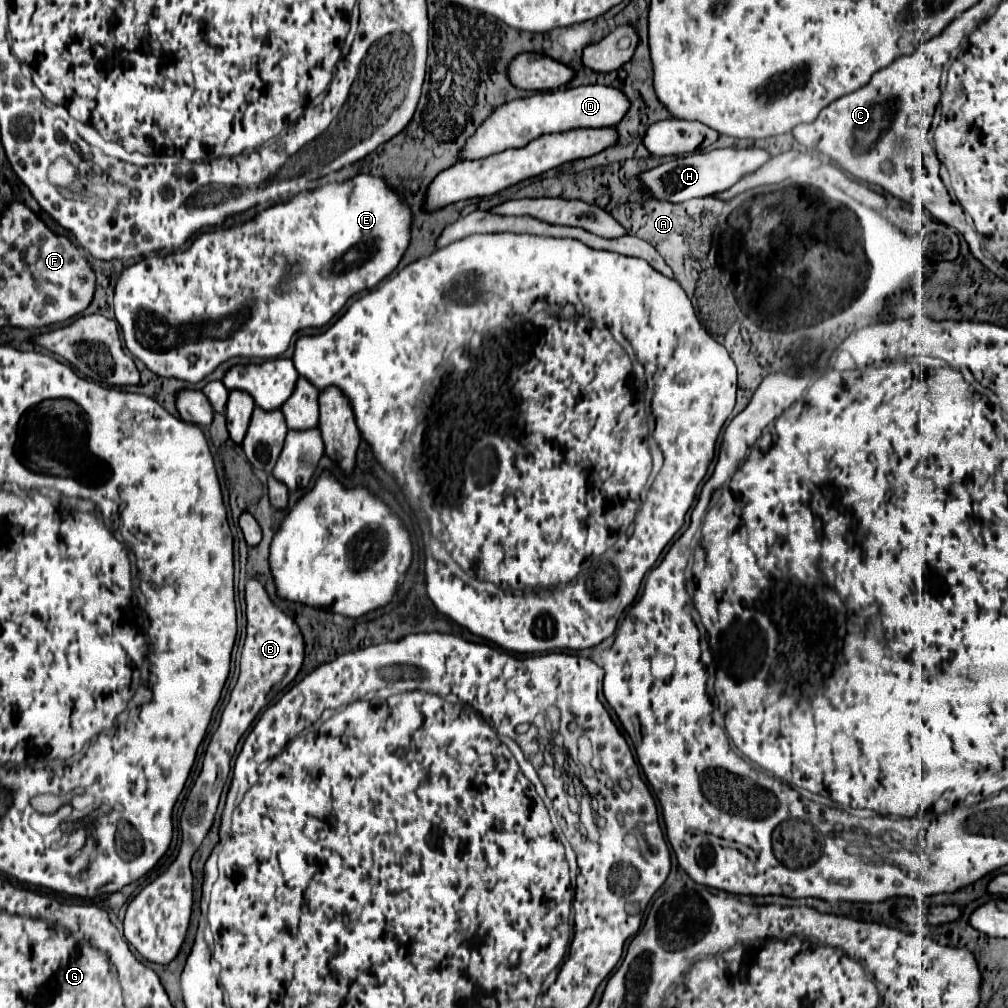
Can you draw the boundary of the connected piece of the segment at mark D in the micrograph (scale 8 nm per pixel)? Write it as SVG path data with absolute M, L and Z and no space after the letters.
M590 84L578 88L558 88L550 92L538 92L530 98L518 98L502 108L496 108L490 118L476 130L460 152L462 158L478 160L508 148L522 148L526 142L552 132L566 132L572 128L604 128L616 126L630 110L628 96L612 86Z

